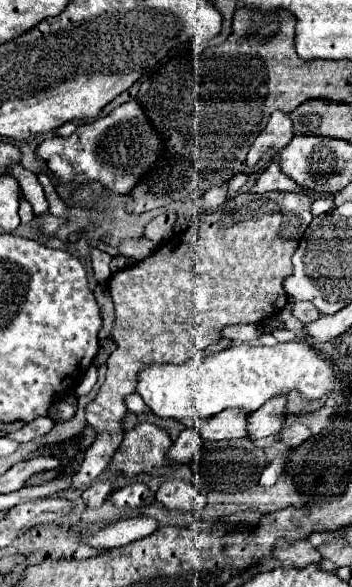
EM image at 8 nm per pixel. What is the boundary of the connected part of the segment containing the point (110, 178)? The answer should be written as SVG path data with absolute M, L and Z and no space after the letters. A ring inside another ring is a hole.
M135 100L115 108L105 118L97 118L95 122L81 124L71 136L55 136L45 140L37 154L47 160L47 166L61 182L85 184L87 180L97 180L105 184L111 194L125 196L137 178L153 166L153 158L157 158L159 142L157 134L145 132L145 114Z

